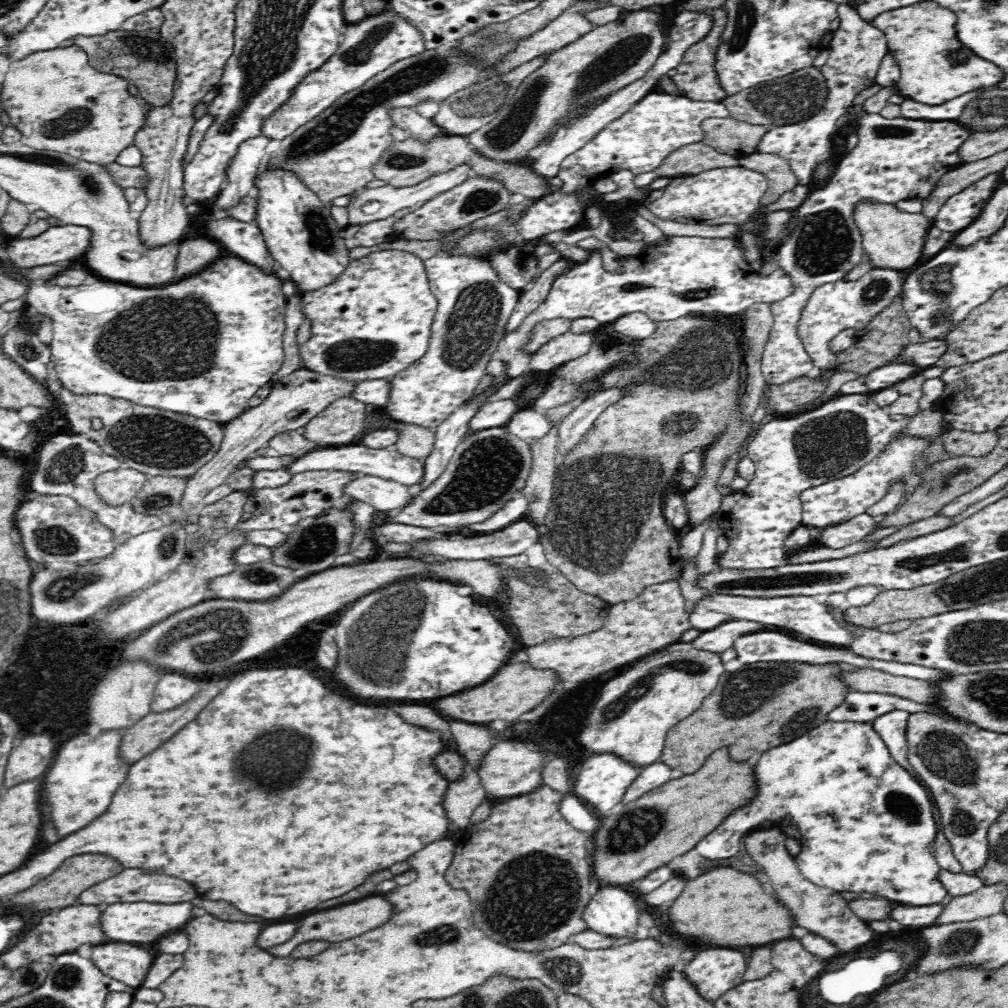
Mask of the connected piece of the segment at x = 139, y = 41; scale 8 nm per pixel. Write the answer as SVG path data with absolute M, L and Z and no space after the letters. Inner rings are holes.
M156 28L144 32L106 32L104 36L76 36L74 40L66 40L66 43L61 43L60 45L62 47L76 45L82 48L88 55L90 65L94 66L96 70L100 70L100 72L118 75L135 84L139 89L140 96L145 97L150 105L163 106L170 104L174 90L174 80L176 80L174 47L160 35L160 31Z

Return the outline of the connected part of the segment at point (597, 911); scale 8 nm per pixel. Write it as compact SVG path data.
M600 886L583 912L587 928L624 944L638 940L636 928L639 925L639 913L636 900L627 887Z

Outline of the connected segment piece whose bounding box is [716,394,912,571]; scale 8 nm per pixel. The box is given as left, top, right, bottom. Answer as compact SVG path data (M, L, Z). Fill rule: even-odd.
M840 394L814 409L764 424L747 446L747 457L755 465L754 478L744 489L726 495L718 510L717 522L729 542L727 550L716 560L719 567L760 571L785 565L789 556L785 552L785 540L802 522L801 492L858 472L885 450L893 436L906 428L911 418L904 416L894 421L886 408L876 404L871 394Z

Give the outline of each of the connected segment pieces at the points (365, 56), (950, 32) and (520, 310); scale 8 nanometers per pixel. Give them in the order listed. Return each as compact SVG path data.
M389 6L384 12L376 16L366 16L356 24L346 23L336 52L326 60L326 64L322 64L318 70L312 70L300 84L296 85L292 96L266 120L262 135L270 140L285 139L298 127L314 120L342 95L366 84L373 76L385 71L398 60L410 58L426 49L421 32L409 23L408 18L402 18Z
M916 3L882 12L874 20L870 20L870 24L886 35L889 52L898 62L901 72L898 82L894 85L907 102L929 105L944 104L966 94L966 92L972 92L978 88L990 88L990 86L996 86L1004 80L1002 69L988 60L980 58L958 41L958 35L956 35L957 16L950 9L940 6L938 3Z
M568 258L558 259L536 279L531 290L521 292L517 307L508 316L505 336L512 330L520 329L526 317L546 300L552 282L568 270L568 264L571 264Z

